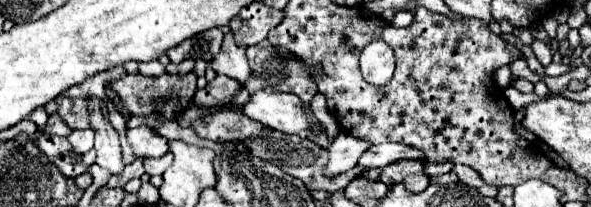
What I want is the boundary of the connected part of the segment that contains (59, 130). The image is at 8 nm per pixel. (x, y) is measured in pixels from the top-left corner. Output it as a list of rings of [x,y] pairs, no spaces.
[[[59,114],[49,116],[49,122],[45,126],[45,134],[57,134],[57,136],[67,136],[71,134],[71,128],[59,118]]]

